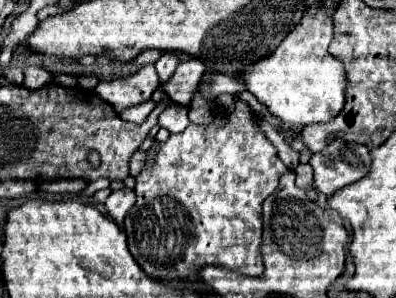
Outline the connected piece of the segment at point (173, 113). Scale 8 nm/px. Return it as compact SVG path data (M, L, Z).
M173 104L168 110L162 112L158 118L158 124L166 128L170 133L179 133L189 125L189 109L186 106Z

